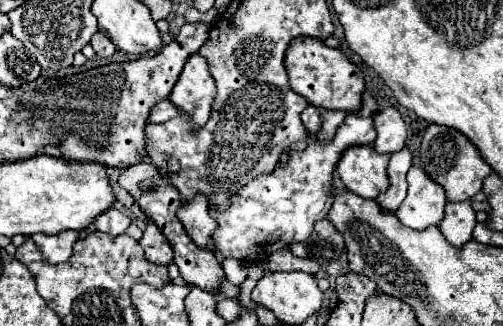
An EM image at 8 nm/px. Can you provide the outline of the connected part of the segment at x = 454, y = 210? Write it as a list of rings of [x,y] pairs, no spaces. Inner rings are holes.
[[[472,199],[446,205],[440,229],[450,243],[464,245],[472,237],[474,225],[476,225],[476,211],[472,207]]]

